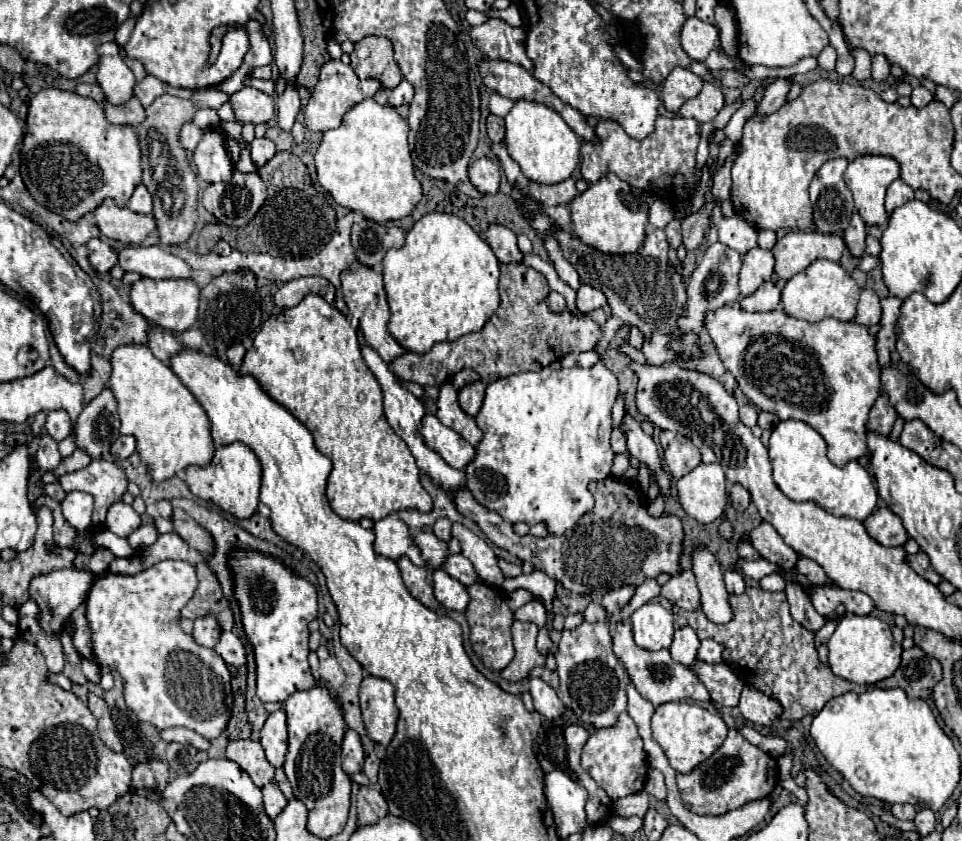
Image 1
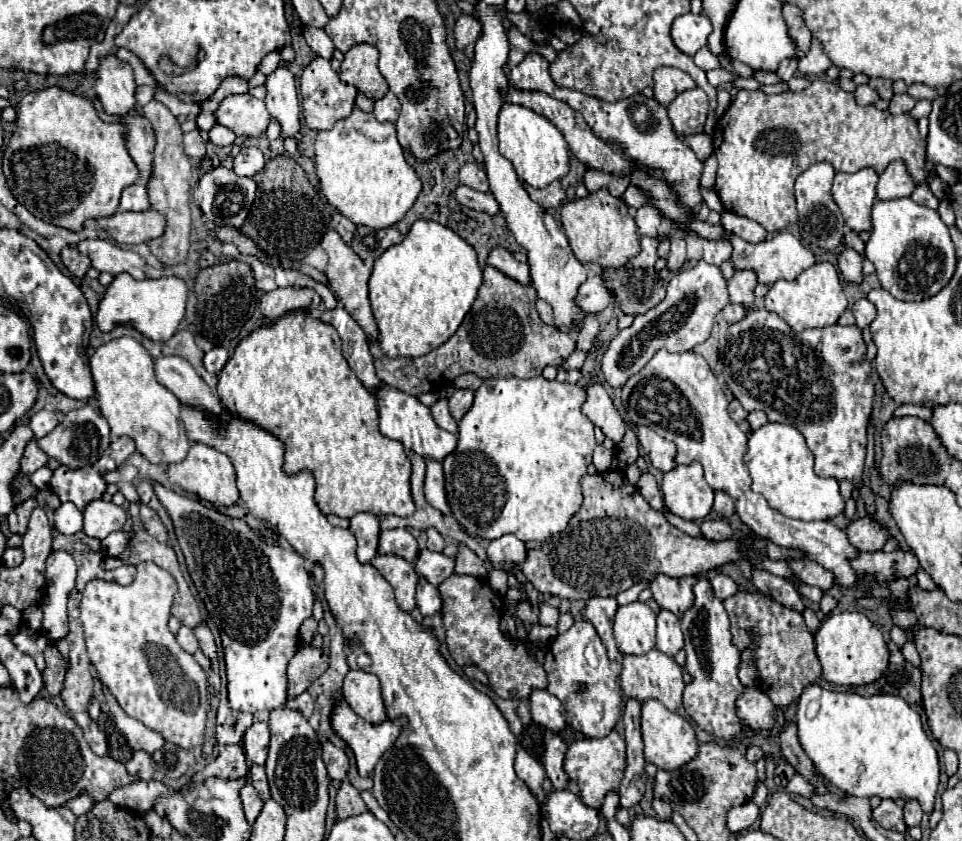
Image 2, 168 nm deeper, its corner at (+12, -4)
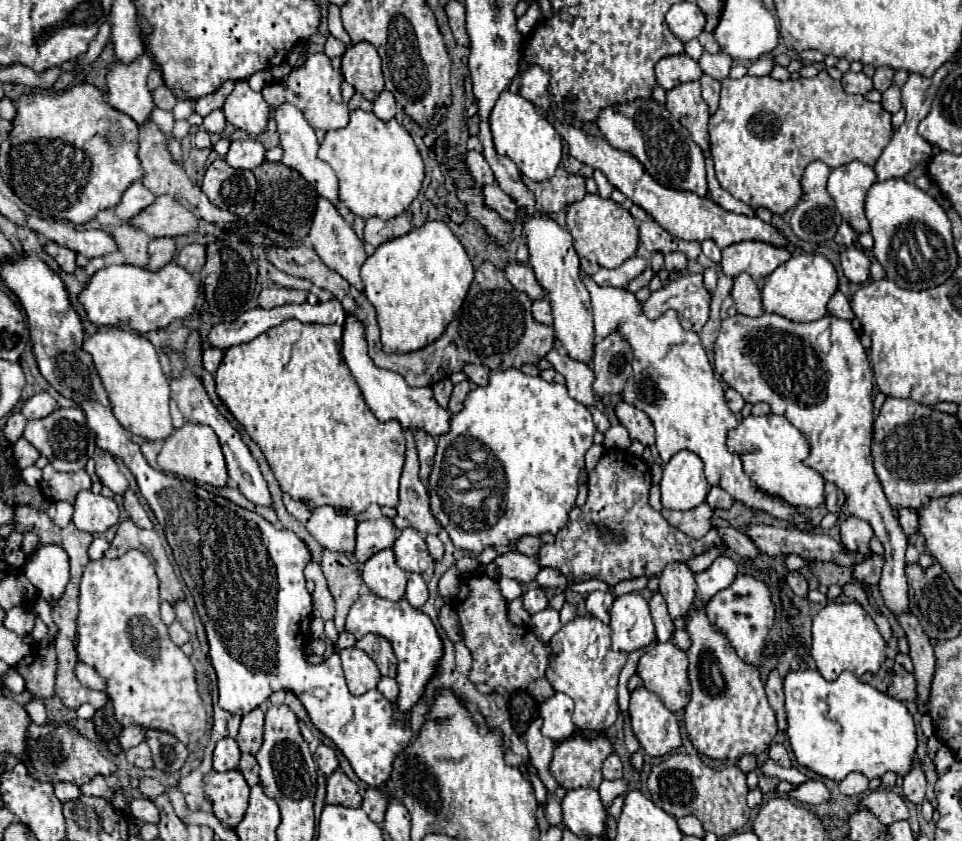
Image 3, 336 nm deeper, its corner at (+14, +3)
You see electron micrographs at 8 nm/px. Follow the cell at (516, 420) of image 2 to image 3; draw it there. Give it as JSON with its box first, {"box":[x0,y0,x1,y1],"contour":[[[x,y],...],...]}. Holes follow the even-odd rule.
{"box":[428,369,596,553],"contour":[[[506,369],[506,371],[492,371],[488,385],[486,387],[474,387],[460,413],[452,415],[450,419],[450,433],[442,435],[438,439],[438,449],[436,449],[436,457],[434,457],[434,469],[430,473],[430,481],[428,481],[428,493],[430,493],[430,505],[432,505],[432,513],[434,517],[438,517],[438,523],[442,523],[442,527],[448,531],[450,539],[454,541],[456,547],[460,549],[468,549],[468,551],[476,551],[482,553],[486,547],[494,545],[500,553],[508,553],[510,551],[510,541],[522,535],[542,535],[542,533],[556,533],[558,529],[562,529],[568,521],[568,513],[574,507],[576,495],[578,495],[578,473],[584,467],[584,455],[592,445],[592,437],[596,433],[596,425],[592,421],[592,413],[576,403],[570,395],[566,385],[560,383],[548,383],[542,377],[532,377],[522,373],[520,369]]]}

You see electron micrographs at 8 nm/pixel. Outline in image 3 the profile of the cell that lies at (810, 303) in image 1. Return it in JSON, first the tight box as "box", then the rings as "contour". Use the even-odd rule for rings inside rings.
{"box":[762,253,838,321],"contour":[[[798,253],[790,261],[780,265],[772,275],[766,277],[762,289],[762,307],[766,313],[776,313],[790,321],[816,321],[826,315],[826,305],[836,291],[838,291],[836,267],[824,255]]]}

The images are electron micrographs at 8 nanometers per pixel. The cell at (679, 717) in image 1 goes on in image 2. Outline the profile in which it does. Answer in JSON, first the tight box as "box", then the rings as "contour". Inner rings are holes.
{"box":[640,700,698,770],"contour":[[[646,700],[642,704],[640,726],[642,726],[642,740],[644,740],[644,756],[656,768],[676,770],[698,754],[698,742],[696,742],[694,728],[682,716],[678,716],[676,712],[670,712],[658,700]]]}

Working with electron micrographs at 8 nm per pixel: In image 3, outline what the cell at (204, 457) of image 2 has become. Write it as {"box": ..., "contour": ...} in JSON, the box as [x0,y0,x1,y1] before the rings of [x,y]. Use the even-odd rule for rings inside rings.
{"box":[158,423,228,489],"contour":[[[186,423],[182,429],[176,429],[166,441],[158,455],[158,465],[162,471],[174,473],[178,477],[184,477],[188,481],[196,483],[208,483],[212,487],[224,489],[228,485],[228,469],[224,461],[224,453],[220,447],[220,441],[216,433],[210,427],[204,425],[190,425]]]}

